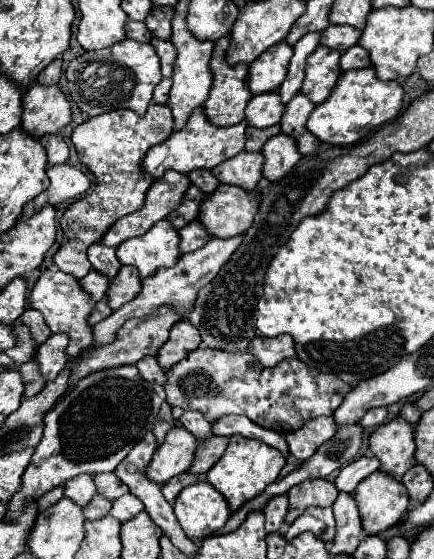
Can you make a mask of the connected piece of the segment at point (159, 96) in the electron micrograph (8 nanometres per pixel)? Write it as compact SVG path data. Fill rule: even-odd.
M162 79L158 85L156 85L156 89L154 89L154 103L168 103L168 91L170 91L170 87L172 87L172 79Z

